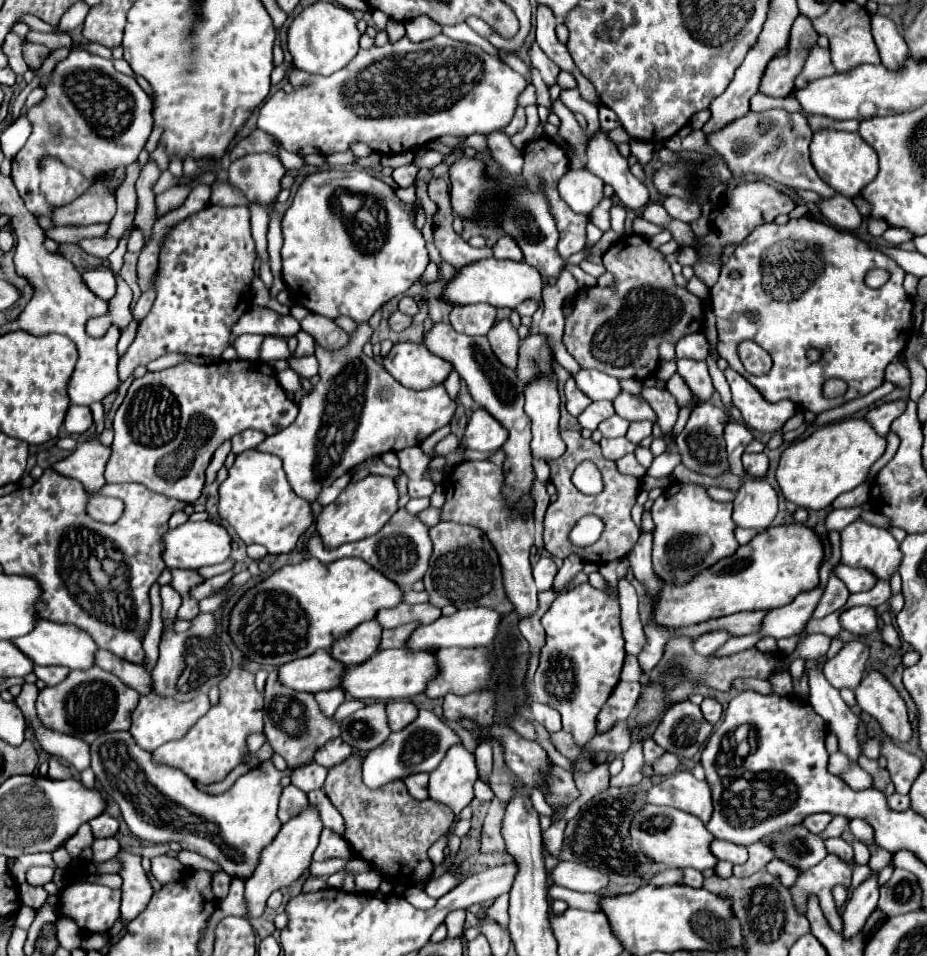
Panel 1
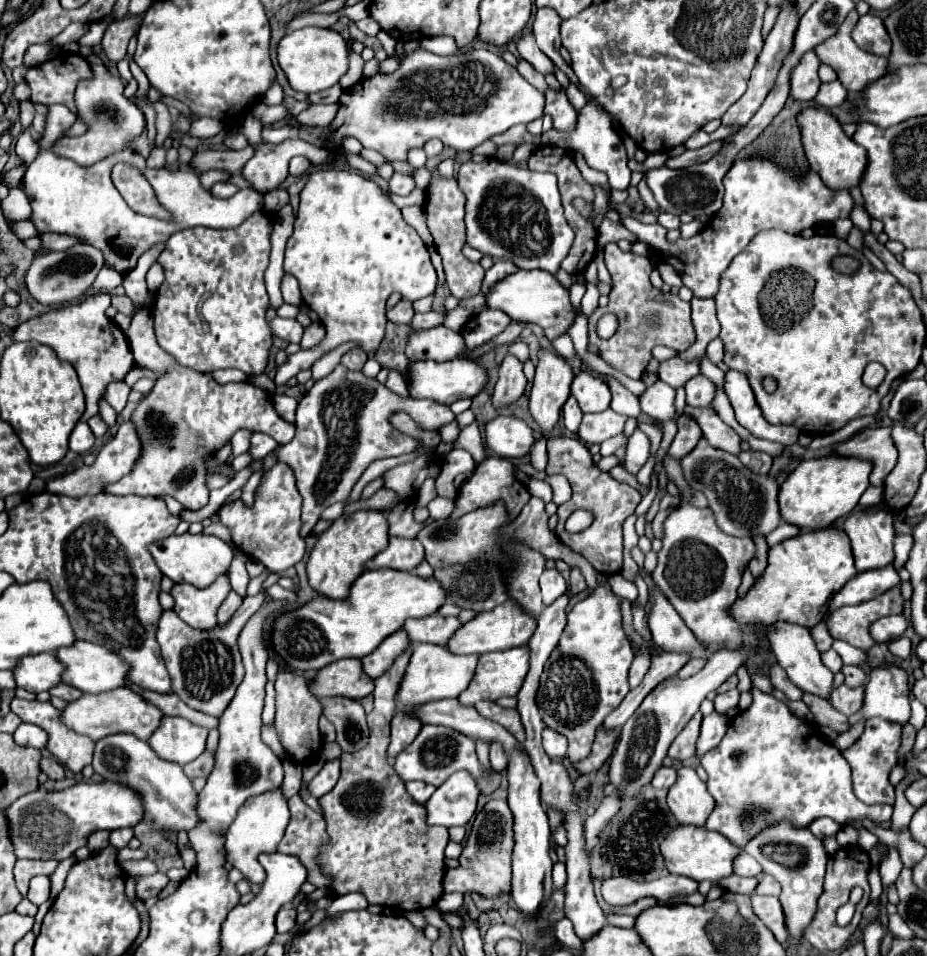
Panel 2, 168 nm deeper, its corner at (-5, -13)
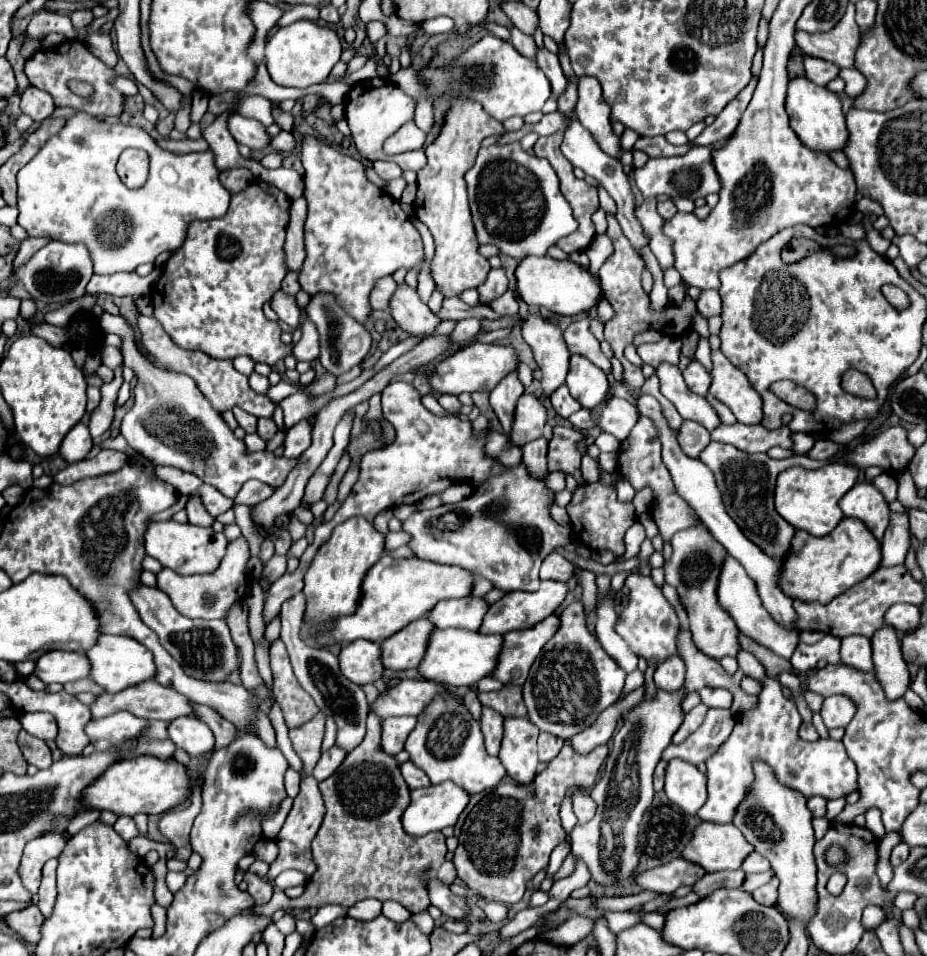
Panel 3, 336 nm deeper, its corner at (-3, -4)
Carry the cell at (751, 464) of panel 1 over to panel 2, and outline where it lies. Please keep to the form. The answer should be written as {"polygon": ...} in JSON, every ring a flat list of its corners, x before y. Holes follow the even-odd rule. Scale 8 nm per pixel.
{"polygon":[[742,450,738,454,738,458,742,460,742,464,746,468,750,468,756,474,768,474,772,468,772,456,768,456,766,452,754,452,754,450]]}

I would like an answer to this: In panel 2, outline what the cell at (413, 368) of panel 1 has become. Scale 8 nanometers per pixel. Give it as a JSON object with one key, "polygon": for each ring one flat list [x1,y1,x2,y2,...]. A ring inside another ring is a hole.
{"polygon":[[466,358,450,362,430,362,430,360,412,362,408,368,408,378,410,378,408,390,412,398,428,398,446,406,450,406,460,398,474,398,484,390,484,386,490,380,486,368,480,362,470,362]]}

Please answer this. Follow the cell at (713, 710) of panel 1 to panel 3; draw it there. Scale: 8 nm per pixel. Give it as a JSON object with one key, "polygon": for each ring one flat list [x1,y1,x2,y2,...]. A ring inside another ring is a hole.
{"polygon":[[708,709,704,723,680,745,668,745,662,759,670,761,674,757,680,757,694,765,706,761,718,749,718,745,728,739,734,729,734,723,736,719,730,709]]}

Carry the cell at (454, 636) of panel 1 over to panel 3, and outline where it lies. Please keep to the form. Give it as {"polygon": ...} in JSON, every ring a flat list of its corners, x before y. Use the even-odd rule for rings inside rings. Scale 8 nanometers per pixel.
{"polygon":[[542,581,540,589,534,591,534,593,528,593,528,591,512,591,512,593,506,593,500,601,492,603,488,613,484,615,484,621,480,625,480,633,498,633,498,635,504,635,508,631,518,631,518,629,528,629,528,627,534,627,536,623,540,623,542,619,546,619,548,615,552,615,560,603,564,601,568,593,568,587,566,583,560,583,560,581]]}

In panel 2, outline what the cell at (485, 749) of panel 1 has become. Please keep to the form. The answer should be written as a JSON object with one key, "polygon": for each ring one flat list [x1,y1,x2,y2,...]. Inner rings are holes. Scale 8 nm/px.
{"polygon":[[498,742,490,744,490,764,494,770,504,770,508,764,508,754,498,746]]}

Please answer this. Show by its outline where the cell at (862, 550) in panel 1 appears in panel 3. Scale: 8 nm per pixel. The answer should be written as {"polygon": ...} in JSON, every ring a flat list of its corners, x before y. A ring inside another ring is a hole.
{"polygon":[[856,483,844,499,840,499,840,509,844,517,860,519,876,541,882,539,886,527,890,525,890,509,882,493,870,483]]}

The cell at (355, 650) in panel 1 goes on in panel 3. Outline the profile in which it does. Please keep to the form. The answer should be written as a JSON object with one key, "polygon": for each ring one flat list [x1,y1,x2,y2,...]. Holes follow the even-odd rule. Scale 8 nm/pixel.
{"polygon":[[420,617,408,623,404,629,382,641,382,665,392,671,406,671,416,667,422,661,426,641,434,625]]}

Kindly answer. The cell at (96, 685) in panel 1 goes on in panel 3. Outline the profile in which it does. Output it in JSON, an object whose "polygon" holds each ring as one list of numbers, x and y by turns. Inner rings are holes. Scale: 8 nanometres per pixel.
{"polygon":[[148,679,148,681,142,681,142,683,132,685,128,689,122,689,120,693,114,693,114,695,110,695,110,693,96,695,94,703,90,705,90,711,92,711,94,719,106,717,106,715,112,715,118,711,128,711,128,713,132,713,136,717,144,717,148,721,172,721,180,715,190,715,190,705,188,705,188,699,184,695],[166,713,176,713,176,715,166,715]]}

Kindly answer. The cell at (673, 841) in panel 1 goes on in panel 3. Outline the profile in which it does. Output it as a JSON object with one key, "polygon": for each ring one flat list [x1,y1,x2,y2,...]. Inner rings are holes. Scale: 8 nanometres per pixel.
{"polygon":[[702,821,682,849,682,857,700,865,704,871,722,871,738,869,752,851,752,845,732,823,718,825]]}

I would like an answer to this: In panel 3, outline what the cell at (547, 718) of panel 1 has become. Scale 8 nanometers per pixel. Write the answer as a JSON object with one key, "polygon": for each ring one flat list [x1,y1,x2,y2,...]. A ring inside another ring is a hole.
{"polygon":[[540,733,540,737,538,737,538,757,540,757,540,761,546,761,546,763,552,761,558,755,558,751,562,749,562,745,564,745,564,741,560,737,556,737,552,733]]}

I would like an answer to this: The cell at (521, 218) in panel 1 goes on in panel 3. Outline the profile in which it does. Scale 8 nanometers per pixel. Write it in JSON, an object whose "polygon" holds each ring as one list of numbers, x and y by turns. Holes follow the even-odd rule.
{"polygon":[[518,143,482,147,464,179,478,243,492,243,500,253,520,261,528,255,546,255,558,239,576,231,576,219,560,193,556,171,548,161,526,153]]}

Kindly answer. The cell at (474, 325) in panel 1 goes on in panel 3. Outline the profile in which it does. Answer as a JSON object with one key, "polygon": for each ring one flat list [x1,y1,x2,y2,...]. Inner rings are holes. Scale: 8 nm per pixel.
{"polygon":[[506,291,502,297,496,297,494,301,490,301,488,305,494,313,508,317,508,315,516,315,518,313,518,299,512,291]]}

